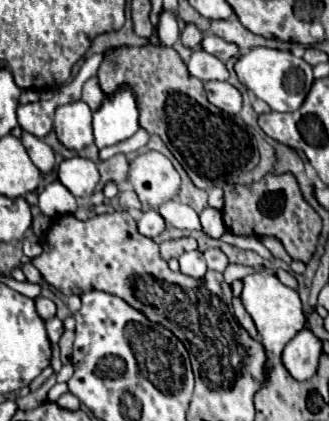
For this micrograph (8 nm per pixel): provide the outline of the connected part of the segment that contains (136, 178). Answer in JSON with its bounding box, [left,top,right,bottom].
[129,152,181,208]

